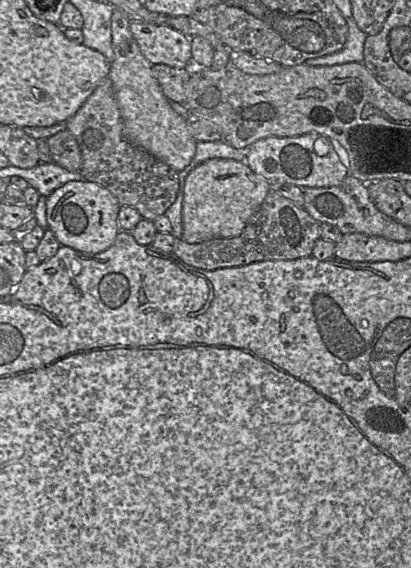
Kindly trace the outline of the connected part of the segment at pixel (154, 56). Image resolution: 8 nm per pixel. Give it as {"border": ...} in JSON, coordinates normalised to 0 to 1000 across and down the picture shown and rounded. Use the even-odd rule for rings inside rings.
{"border":[[[328,37],[316,39],[314,49],[341,90],[372,114],[401,113],[421,120],[448,120],[467,100],[465,69],[472,63],[453,63],[411,46]]]}

